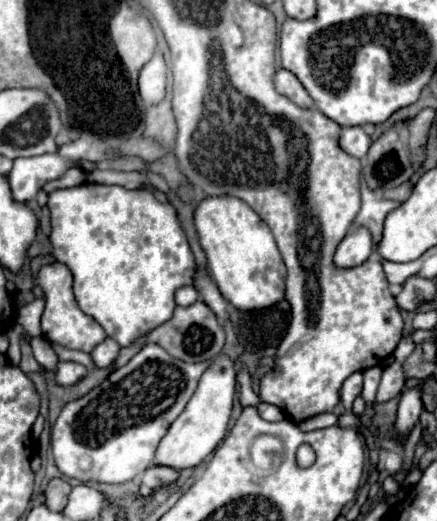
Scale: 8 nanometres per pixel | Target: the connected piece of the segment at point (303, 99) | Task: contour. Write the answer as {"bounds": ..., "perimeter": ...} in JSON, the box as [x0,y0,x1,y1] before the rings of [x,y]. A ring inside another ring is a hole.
{"bounds":[274,68,314,108],"perimeter":[[[278,68],[274,84],[276,84],[276,90],[280,94],[284,94],[286,98],[290,98],[294,104],[298,104],[302,108],[312,108],[314,106],[314,100],[308,96],[308,92],[300,84],[300,80],[296,76],[292,76],[292,72],[288,72],[284,68]]]}

